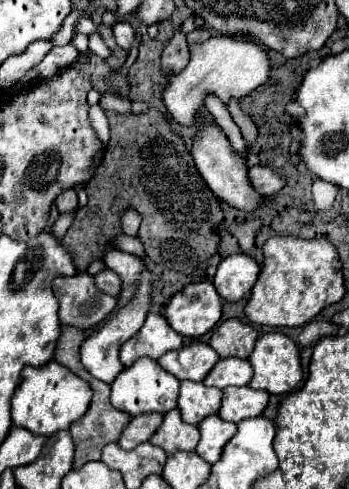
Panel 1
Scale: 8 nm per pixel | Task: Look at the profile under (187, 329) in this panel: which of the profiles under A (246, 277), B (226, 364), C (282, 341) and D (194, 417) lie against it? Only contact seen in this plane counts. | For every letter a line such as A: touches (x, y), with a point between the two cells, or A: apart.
A: touches (217, 291)
B: apart
C: apart
D: apart

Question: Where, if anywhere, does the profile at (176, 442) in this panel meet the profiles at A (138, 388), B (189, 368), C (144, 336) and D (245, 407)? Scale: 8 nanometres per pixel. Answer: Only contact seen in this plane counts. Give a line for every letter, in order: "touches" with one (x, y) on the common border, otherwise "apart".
A: touches (170, 410)
B: apart
C: apart
D: apart

